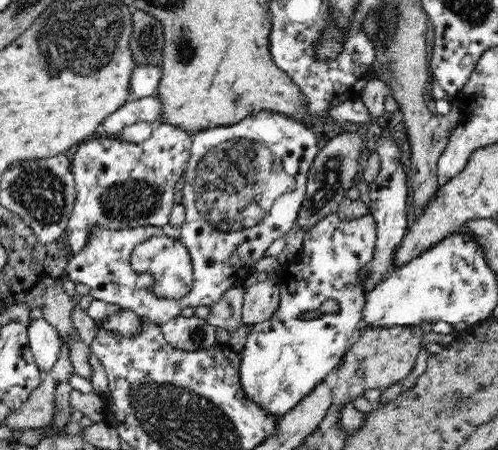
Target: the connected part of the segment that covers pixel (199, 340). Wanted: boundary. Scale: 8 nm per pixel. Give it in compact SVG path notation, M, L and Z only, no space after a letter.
M176 316L161 325L166 341L176 349L200 351L217 345L216 326L196 316Z

